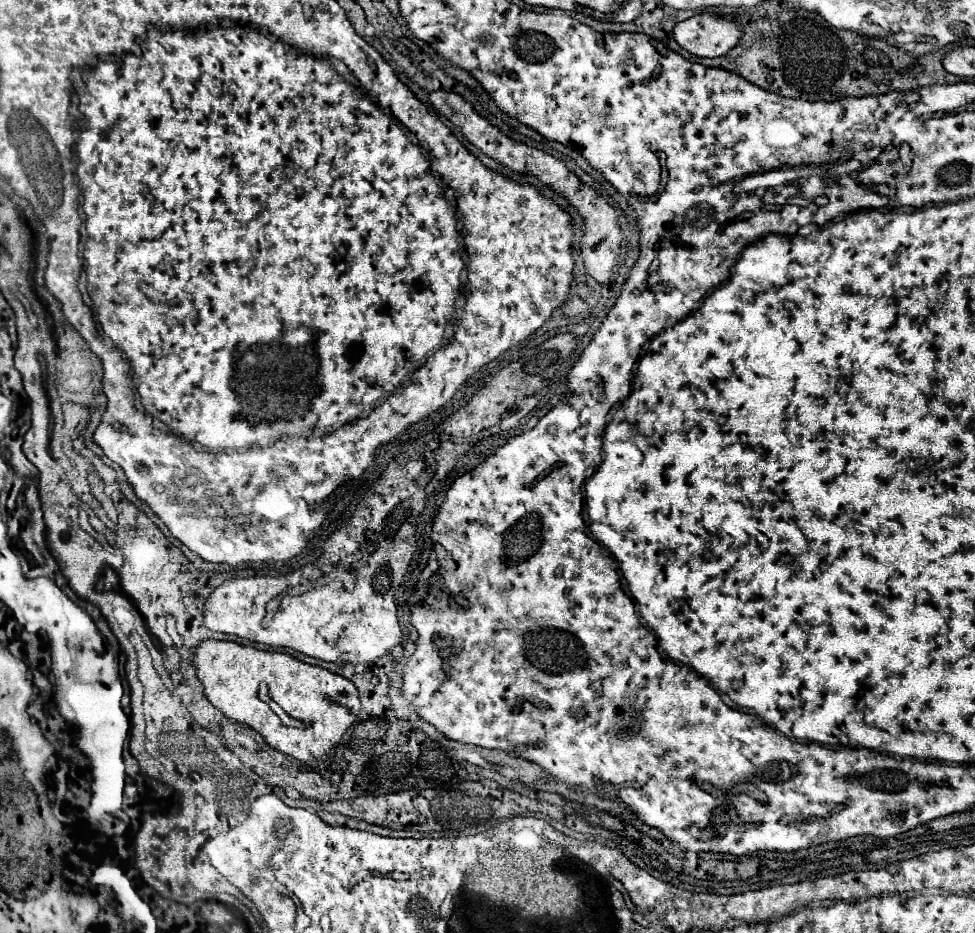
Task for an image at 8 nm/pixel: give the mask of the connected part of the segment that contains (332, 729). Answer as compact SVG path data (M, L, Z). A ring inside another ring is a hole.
M202 640L194 650L192 666L196 668L196 678L202 682L204 696L212 706L222 710L228 720L250 726L262 734L266 744L274 750L280 750L302 764L316 764L326 752L330 752L358 720L362 708L358 690L350 680L328 672L326 668L300 662L284 652L262 652L228 640ZM260 682L268 684L270 698L292 718L306 722L306 728L294 734L296 738L288 740L288 726L284 726L270 706L258 698Z

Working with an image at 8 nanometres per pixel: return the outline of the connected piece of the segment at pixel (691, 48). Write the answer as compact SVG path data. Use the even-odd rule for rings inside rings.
M694 14L673 29L676 42L694 56L716 58L724 56L742 38L740 24L730 16Z

